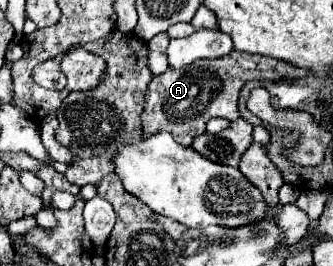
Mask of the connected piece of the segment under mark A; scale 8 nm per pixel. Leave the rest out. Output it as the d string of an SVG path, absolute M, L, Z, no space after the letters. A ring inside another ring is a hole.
M229 52L223 58L215 60L197 60L181 70L167 70L161 76L155 76L149 82L145 104L141 112L141 126L143 134L151 136L157 132L169 132L181 146L191 146L193 138L205 132L205 124L211 118L227 118L237 120L237 100L239 90L249 80L281 80L281 78L293 78L293 76L309 76L315 74L313 70L303 70L299 66L293 66L289 62L269 58L269 56L257 56L257 54L245 54L245 52Z

